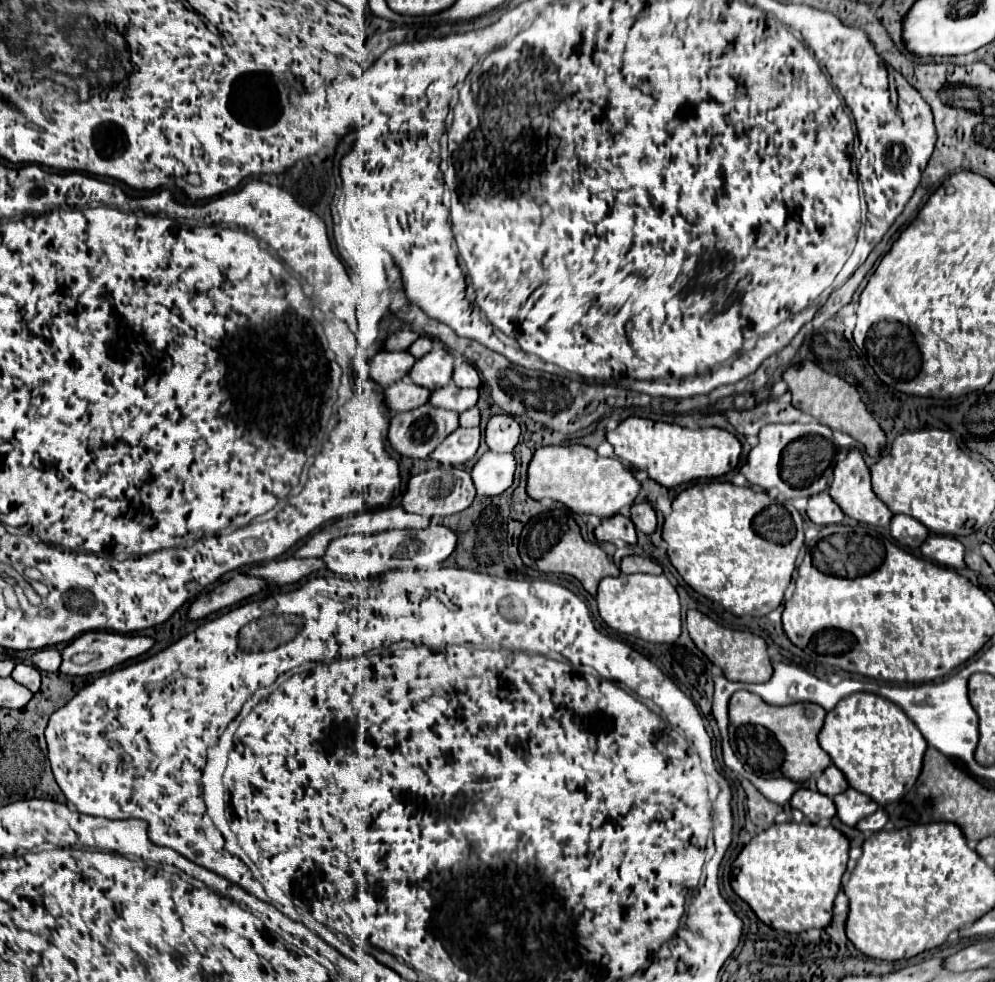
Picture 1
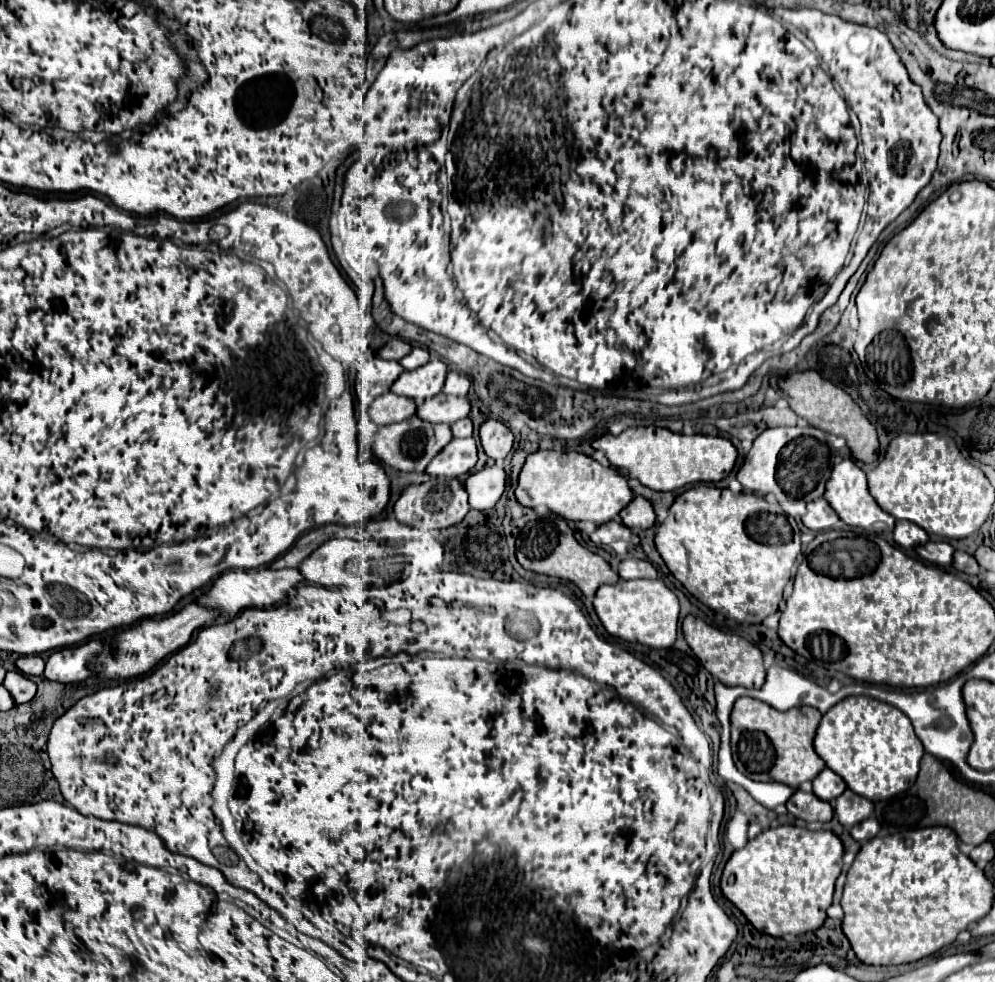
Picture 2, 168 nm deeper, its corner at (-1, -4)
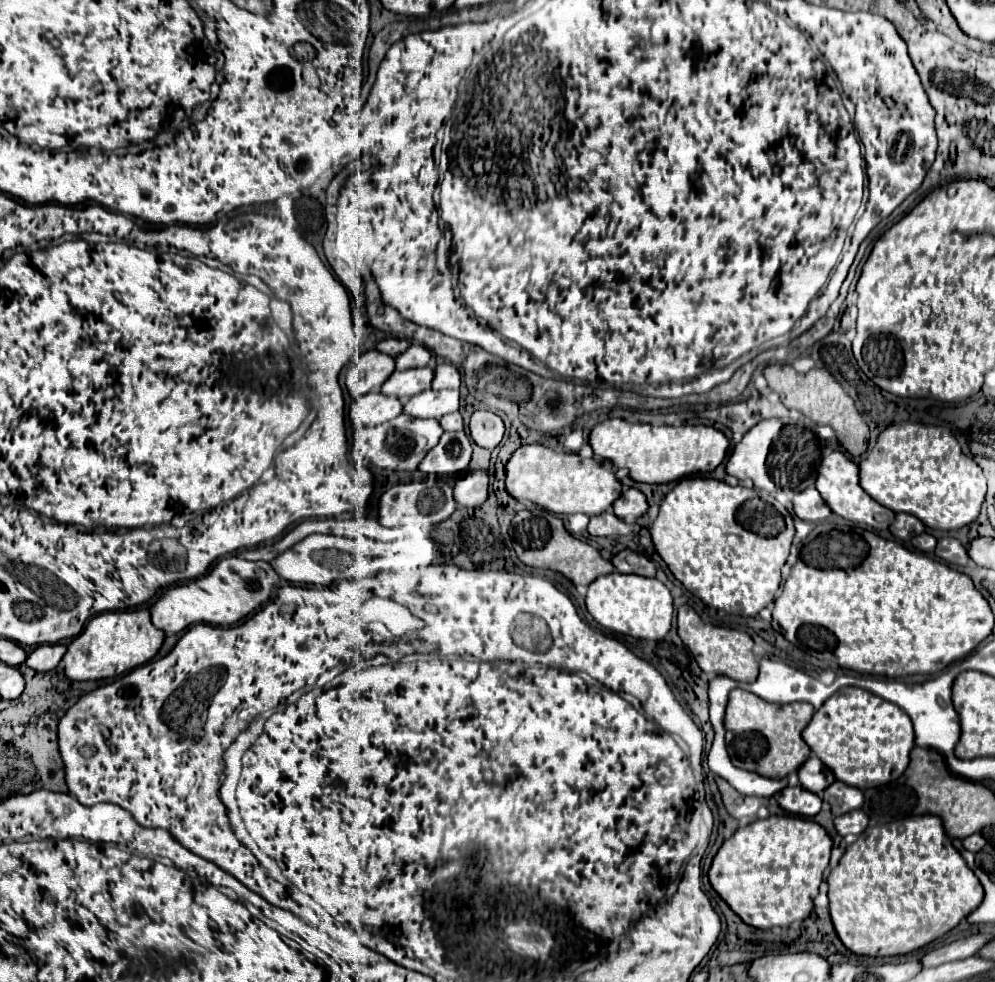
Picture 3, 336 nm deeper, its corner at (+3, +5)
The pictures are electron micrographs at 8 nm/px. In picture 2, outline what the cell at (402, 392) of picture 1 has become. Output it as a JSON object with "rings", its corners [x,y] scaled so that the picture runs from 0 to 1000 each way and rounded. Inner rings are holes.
{"rings":[[[394,398],[386,400],[384,404],[378,404],[370,414],[370,423],[378,433],[392,433],[396,429],[406,429],[416,421],[418,421],[418,410],[412,408],[410,404],[396,402]]]}

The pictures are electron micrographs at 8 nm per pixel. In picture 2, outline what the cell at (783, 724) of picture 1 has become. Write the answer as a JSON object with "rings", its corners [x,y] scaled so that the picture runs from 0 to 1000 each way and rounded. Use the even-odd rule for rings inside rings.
{"rings":[[[744,710],[736,722],[736,769],[738,769],[740,781],[758,795],[782,795],[782,797],[794,799],[796,803],[802,803],[802,799],[808,795],[816,795],[830,781],[816,759],[824,732],[826,732],[826,726],[818,720],[808,718],[786,726],[762,712]]]}

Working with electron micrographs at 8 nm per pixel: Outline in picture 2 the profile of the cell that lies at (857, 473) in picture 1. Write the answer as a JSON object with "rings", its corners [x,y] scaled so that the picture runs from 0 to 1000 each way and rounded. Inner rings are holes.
{"rings":[[[848,467],[846,471],[838,474],[836,484],[830,492],[828,506],[834,512],[834,516],[842,522],[842,526],[856,537],[864,537],[864,539],[870,539],[876,543],[894,543],[898,539],[901,529],[894,522],[886,520],[884,514],[878,510],[878,506],[872,502],[870,482],[856,467]]]}

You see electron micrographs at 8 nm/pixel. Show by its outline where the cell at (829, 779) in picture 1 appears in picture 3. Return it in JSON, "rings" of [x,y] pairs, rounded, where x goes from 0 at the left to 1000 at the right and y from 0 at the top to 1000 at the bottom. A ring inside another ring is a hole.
{"rings":[[[814,770],[802,782],[802,794],[804,794],[804,800],[808,800],[810,804],[824,809],[830,800],[838,796],[838,788],[820,770]]]}

